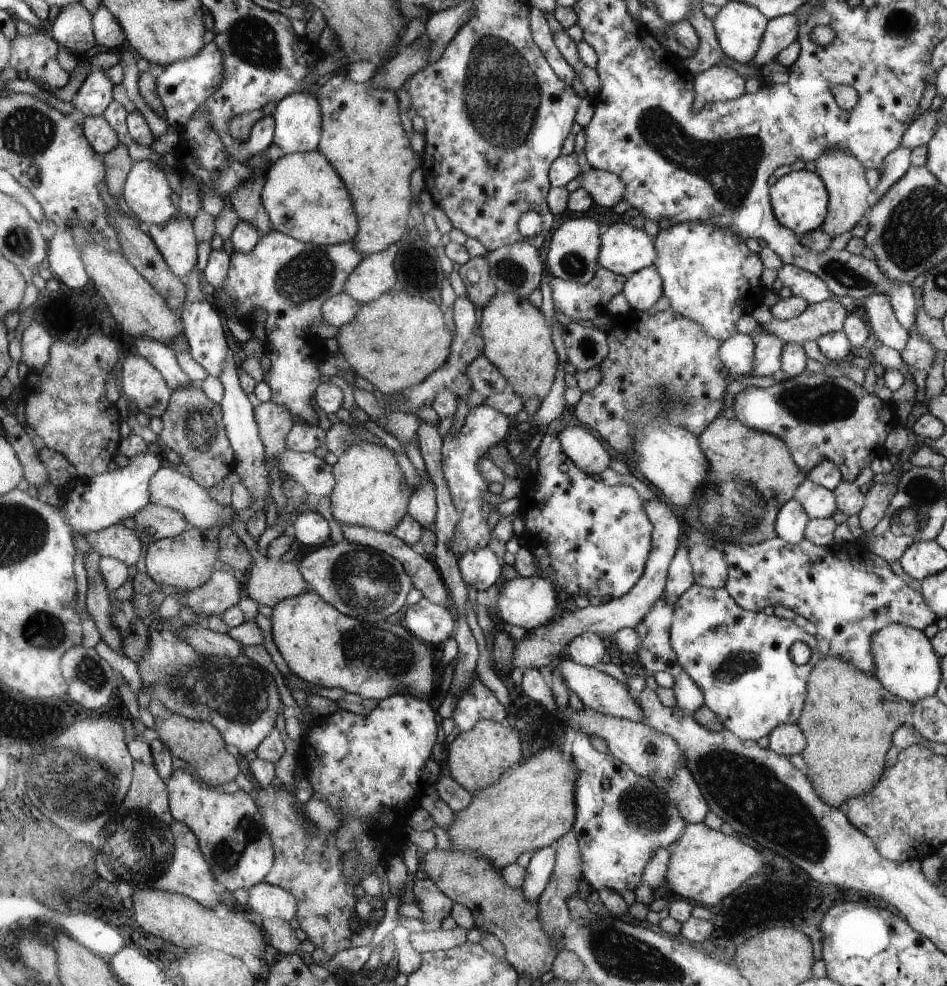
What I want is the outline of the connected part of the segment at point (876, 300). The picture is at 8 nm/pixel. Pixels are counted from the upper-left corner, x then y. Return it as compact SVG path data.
M884 293L867 295L859 302L859 310L866 312L871 333L883 345L899 352L906 349L910 332L896 319L894 306Z

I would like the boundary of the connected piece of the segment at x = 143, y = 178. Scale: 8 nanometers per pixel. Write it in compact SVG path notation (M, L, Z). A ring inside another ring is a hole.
M151 160L136 162L126 178L121 196L128 208L144 224L162 225L178 215L177 204L170 200L172 188L168 188L168 180L159 165Z

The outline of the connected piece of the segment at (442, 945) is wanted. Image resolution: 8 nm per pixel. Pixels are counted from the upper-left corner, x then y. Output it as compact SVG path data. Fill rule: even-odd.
M458 926L454 930L438 928L438 930L425 933L412 932L410 942L412 942L418 954L424 954L424 952L432 952L432 950L436 952L437 950L448 950L460 946L468 941L467 933L468 930Z

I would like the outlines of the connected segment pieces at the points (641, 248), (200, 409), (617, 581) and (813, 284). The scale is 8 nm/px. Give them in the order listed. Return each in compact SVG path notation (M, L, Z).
M612 224L600 236L600 241L597 264L625 279L644 268L653 267L658 258L655 240L631 224Z
M199 383L174 390L170 405L160 420L163 422L160 440L180 454L182 462L190 468L192 478L204 488L212 488L232 472L235 452L232 452L231 441L224 432L222 407L204 396Z
M544 431L541 444L535 452L538 462L538 472L525 478L519 492L519 510L525 522L524 539L526 546L536 564L540 566L540 576L554 584L559 595L560 608L552 621L560 620L568 611L564 596L576 598L579 596L588 599L609 595L611 599L624 597L643 577L647 559L653 550L652 534L654 524L642 506L638 492L632 486L606 486L602 480L596 480L592 475L585 473L568 458L567 453L558 440L558 436Z
M782 266L778 271L778 279L795 296L805 299L808 305L826 301L832 296L822 279L796 266Z

